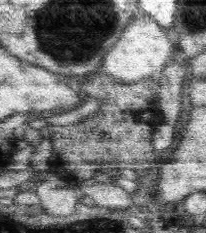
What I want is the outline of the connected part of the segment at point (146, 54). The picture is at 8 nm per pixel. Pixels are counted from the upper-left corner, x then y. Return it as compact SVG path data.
M150 16L134 18L122 32L120 40L107 52L102 60L102 72L110 74L122 83L132 84L148 77L158 77L166 64L173 58L176 47L166 37L164 28L160 28Z

